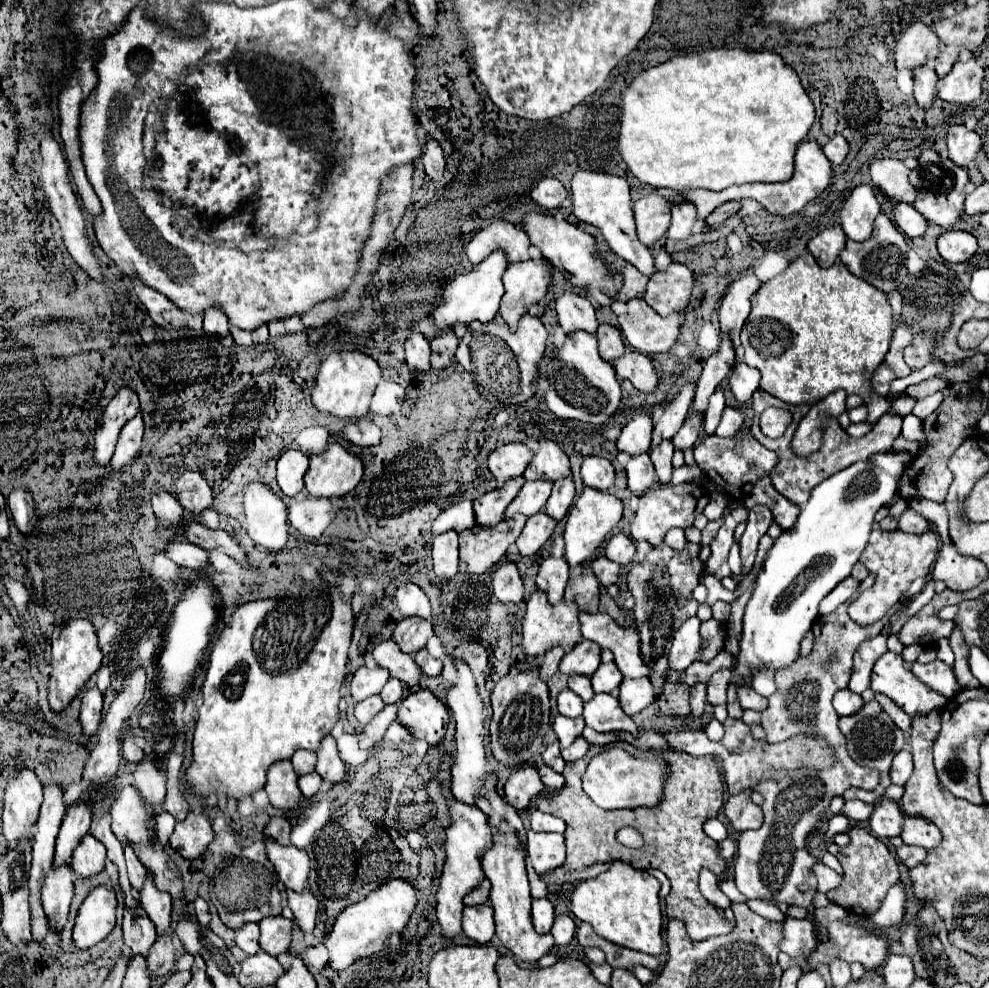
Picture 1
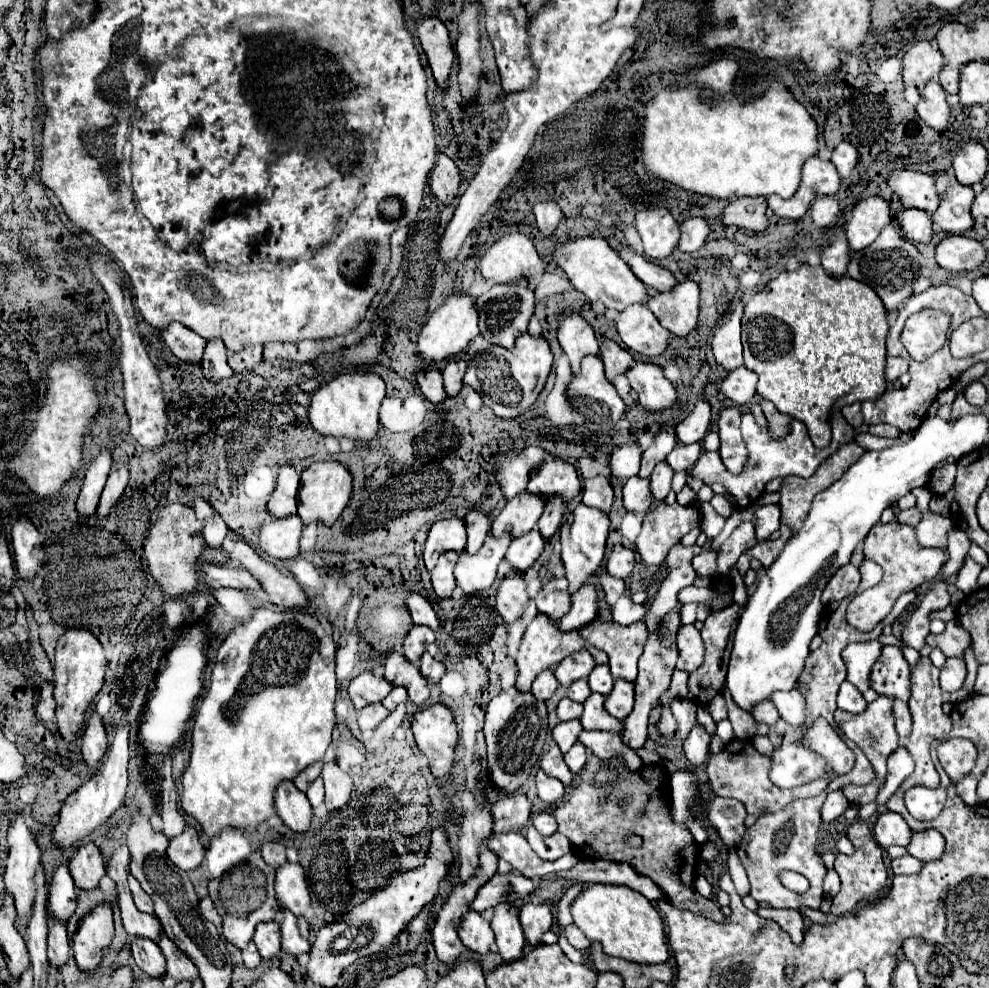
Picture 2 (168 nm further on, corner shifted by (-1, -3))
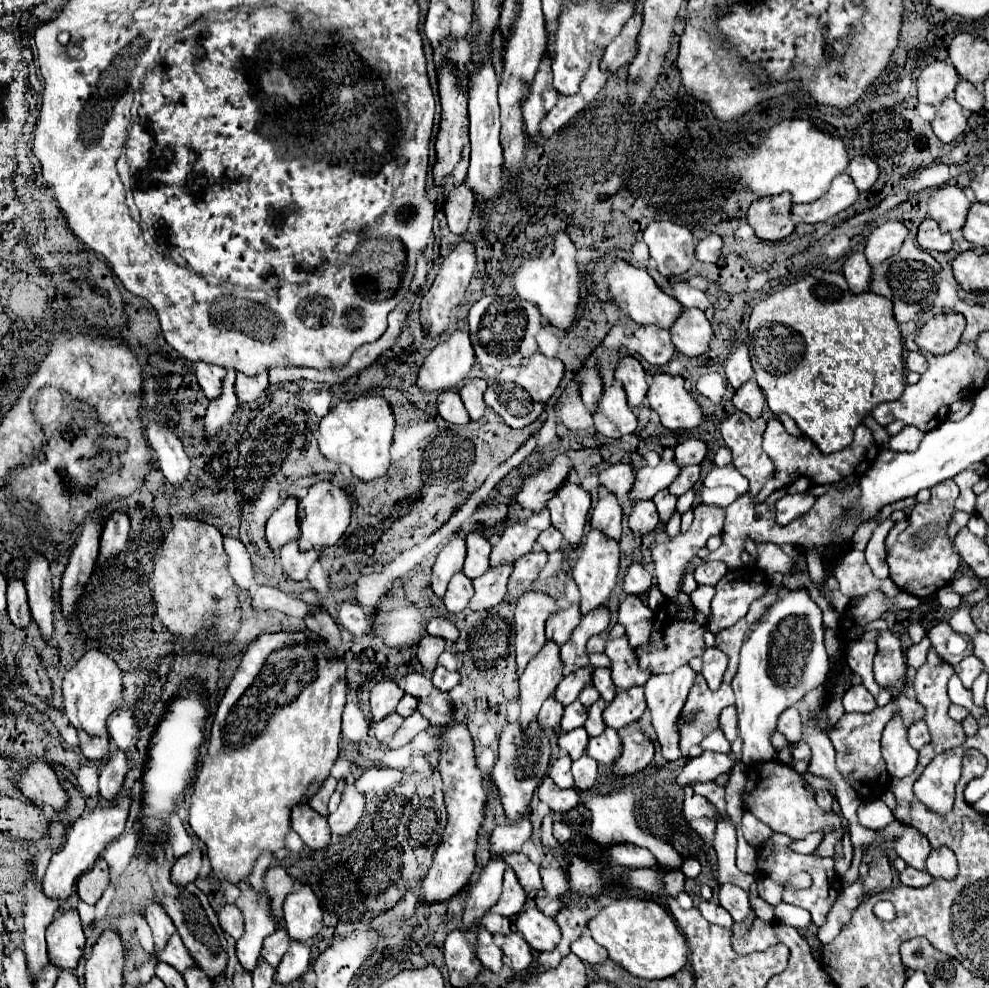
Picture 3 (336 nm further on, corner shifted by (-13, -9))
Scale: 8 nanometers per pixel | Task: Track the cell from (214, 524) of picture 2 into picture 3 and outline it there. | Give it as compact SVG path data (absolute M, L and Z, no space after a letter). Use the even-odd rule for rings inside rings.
M225 538L225 550L227 550L227 556L229 556L229 570L233 574L235 584L241 590L251 590L255 570L253 570L247 548L237 538Z

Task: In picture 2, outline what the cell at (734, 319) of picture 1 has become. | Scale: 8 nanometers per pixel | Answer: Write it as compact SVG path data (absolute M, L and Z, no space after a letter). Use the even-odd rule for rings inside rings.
M737 302L733 312L725 316L725 320L717 326L713 334L713 356L717 364L725 366L727 370L735 370L743 366L741 354L741 316L743 316L743 302Z

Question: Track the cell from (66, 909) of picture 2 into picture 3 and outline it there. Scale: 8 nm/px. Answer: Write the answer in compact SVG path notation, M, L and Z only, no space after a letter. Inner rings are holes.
M77 910L59 914L47 928L47 954L49 962L59 970L77 968L77 962L85 948L85 934L79 922Z

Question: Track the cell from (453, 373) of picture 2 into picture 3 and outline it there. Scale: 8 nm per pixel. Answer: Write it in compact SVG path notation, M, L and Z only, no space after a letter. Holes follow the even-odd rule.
M479 378L469 380L469 382L459 390L459 396L461 396L461 400L463 400L463 404L465 404L465 408L467 408L469 416L471 416L471 420L479 420L479 418L483 418L483 414L485 414L485 408L487 408L487 406L485 406L485 400L483 400L485 390L487 390L487 382L485 382L485 380L479 380Z

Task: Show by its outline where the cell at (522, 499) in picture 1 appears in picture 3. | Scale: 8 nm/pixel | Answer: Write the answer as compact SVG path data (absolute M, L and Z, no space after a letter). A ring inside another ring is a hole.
M545 508L541 514L533 514L525 522L517 522L509 526L499 542L491 550L491 568L499 568L505 562L517 562L521 556L529 554L537 536L551 526L549 510Z

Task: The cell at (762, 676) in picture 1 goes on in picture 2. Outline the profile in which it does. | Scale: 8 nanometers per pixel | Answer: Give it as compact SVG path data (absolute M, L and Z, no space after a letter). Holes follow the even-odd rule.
M789 690L789 692L773 692L769 696L769 700L775 704L775 708L779 710L781 718L785 718L789 724L793 726L801 726L803 724L803 710L805 710L805 698L801 696L801 692L797 690Z

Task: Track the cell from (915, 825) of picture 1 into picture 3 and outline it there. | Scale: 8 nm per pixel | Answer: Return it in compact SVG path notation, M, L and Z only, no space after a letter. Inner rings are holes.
M949 848L931 850L931 854L927 858L927 872L933 878L953 880L957 876L957 860L955 860L955 854Z

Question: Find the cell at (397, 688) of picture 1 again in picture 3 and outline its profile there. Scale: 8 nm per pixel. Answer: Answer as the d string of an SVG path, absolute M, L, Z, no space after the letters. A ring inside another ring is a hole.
M405 694L401 700L399 700L399 706L397 706L397 712L403 716L403 718L407 718L407 716L411 716L413 712L417 710L417 700L413 698L413 696L409 696L409 694Z

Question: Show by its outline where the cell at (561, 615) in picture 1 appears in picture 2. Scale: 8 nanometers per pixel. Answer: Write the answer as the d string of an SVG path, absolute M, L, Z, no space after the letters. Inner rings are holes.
M537 614L535 620L527 626L525 630L525 636L521 640L521 646L519 646L519 654L517 654L517 666L519 666L519 678L517 678L517 690L521 692L527 692L531 688L531 682L537 678L539 672L543 672L545 668L555 668L565 656L581 650L585 646L585 640L579 636L577 630L571 630L571 632L561 632L557 628L555 622L551 622L545 614Z

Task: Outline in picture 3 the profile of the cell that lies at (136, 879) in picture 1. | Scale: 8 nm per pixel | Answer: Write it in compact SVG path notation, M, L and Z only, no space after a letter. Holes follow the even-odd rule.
M149 902L147 904L145 918L147 918L149 928L153 930L153 938L155 938L155 958L157 958L157 954L165 948L167 940L175 934L175 924L165 914L165 910L161 908L159 902Z

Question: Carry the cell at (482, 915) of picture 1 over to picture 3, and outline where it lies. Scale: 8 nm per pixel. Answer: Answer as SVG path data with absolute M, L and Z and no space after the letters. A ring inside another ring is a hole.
M481 926L479 934L477 934L477 946L475 946L475 954L481 960L481 964L485 968L489 968L491 972L499 972L503 966L503 952L495 946L493 936Z

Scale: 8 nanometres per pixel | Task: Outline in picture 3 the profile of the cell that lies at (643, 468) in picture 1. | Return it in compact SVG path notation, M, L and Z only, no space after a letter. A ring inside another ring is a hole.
M637 502L633 506L633 512L629 516L629 528L633 534L651 534L659 524L659 514L653 506L653 502Z

